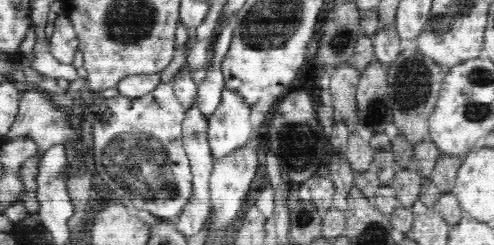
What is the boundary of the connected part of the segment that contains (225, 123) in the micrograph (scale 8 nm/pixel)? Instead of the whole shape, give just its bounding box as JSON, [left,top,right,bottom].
[208,88,252,161]

